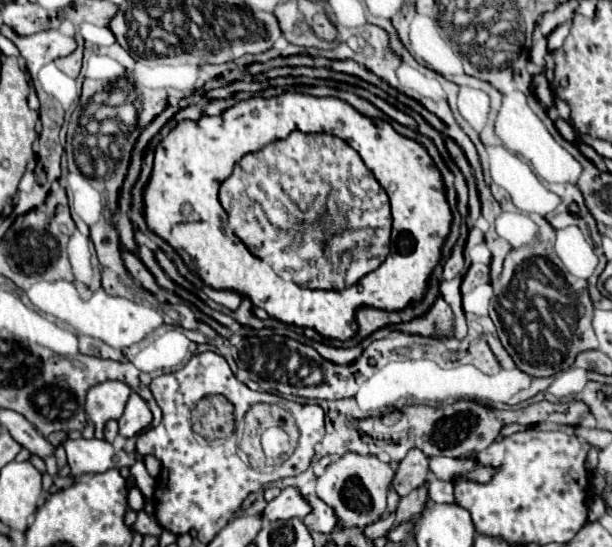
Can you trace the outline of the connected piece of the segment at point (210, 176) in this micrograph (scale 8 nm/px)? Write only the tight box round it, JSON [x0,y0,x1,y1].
[145,93,453,341]

